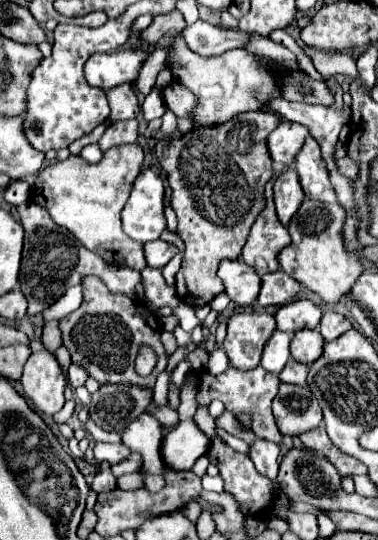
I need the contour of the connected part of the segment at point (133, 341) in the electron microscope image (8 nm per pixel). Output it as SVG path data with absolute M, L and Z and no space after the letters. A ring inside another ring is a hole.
M88 275L82 279L82 305L60 321L62 343L70 351L72 361L88 371L98 383L134 383L144 387L154 387L156 375L166 369L168 357L160 343L160 321L156 317L144 315L144 305L140 301L132 301L126 295L114 295L108 291L100 279ZM140 347L152 347L156 351L158 363L154 371L146 377L136 375L136 355Z

